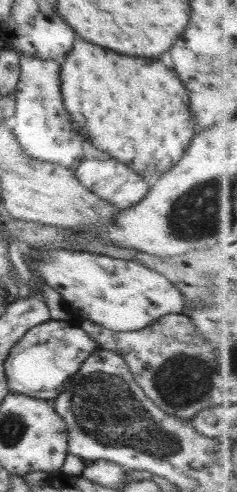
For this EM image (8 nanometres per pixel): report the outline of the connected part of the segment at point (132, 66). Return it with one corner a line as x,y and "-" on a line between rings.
76,40
71,51
67,54
64,62
61,64
59,72
61,82
61,93
63,96
63,103
68,113
72,115
75,126
88,135
91,144
98,150
102,150
105,154
109,154
112,159
129,166
134,172
137,172
142,177
146,178
147,172
166,172
170,170
183,156
186,149
190,147
190,141
194,137
195,126
194,122
190,120
190,102
188,102
188,90
182,86
182,82
176,78
176,72
168,66
164,66
158,60
150,60
150,58
130,58
130,56
122,56
116,54
112,50
102,50
100,46
94,46
92,42
84,42
84,40

